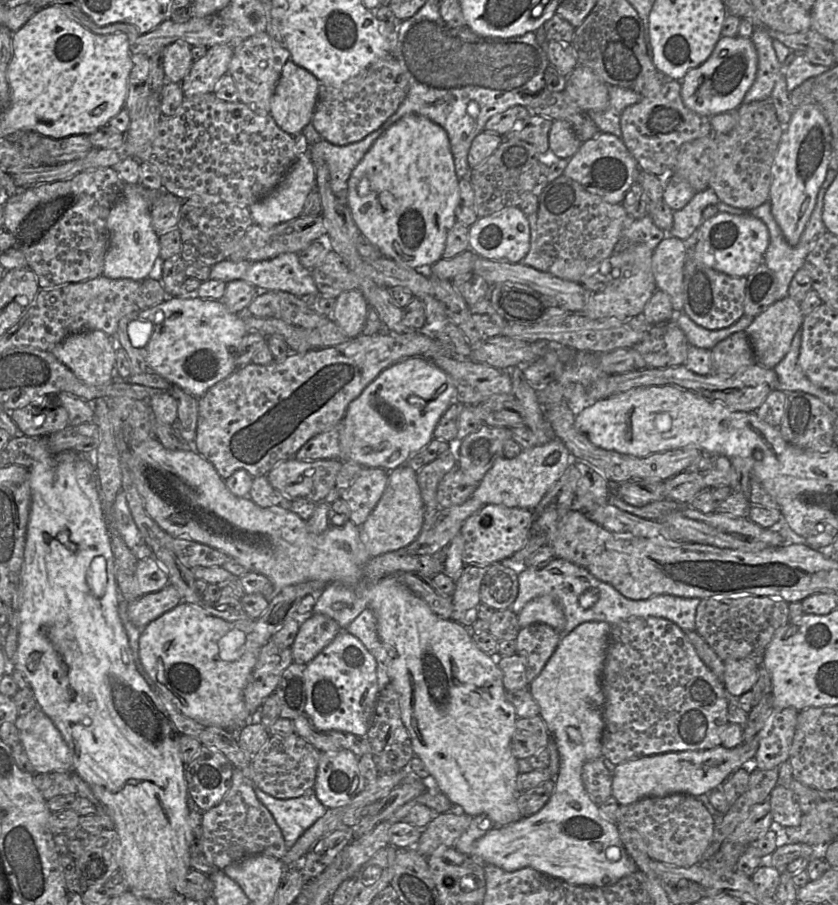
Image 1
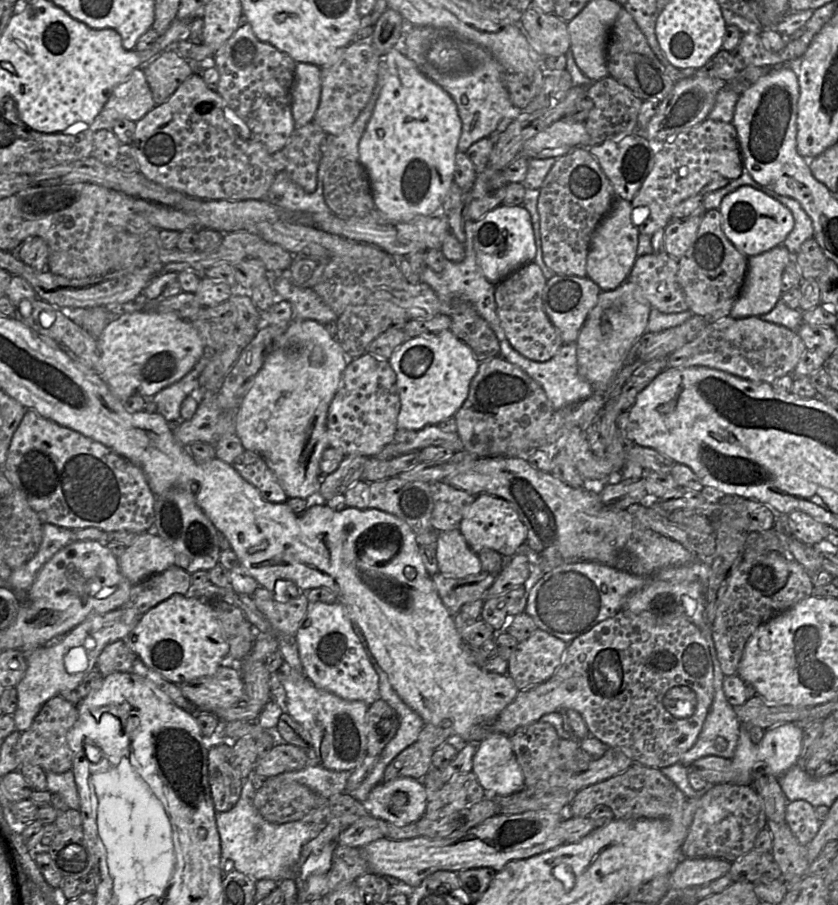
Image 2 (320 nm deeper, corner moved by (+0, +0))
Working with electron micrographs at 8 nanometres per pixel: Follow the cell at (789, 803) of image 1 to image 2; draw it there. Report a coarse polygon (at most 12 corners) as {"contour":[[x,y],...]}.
{"contour":[[788,801],[785,821],[798,842],[813,840],[821,824],[815,807]]}

